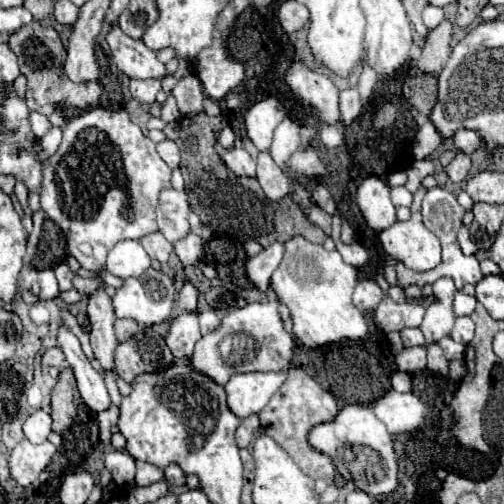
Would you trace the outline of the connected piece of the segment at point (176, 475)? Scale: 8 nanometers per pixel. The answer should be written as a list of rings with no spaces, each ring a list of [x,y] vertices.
[[[174,463],[168,465],[164,469],[164,475],[166,475],[168,485],[172,485],[172,487],[182,487],[184,485],[184,473],[182,473],[182,469],[178,465],[174,465]]]

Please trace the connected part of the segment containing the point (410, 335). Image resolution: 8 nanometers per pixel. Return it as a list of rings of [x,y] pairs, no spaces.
[[[406,327],[400,331],[400,337],[404,341],[404,347],[423,346],[426,345],[426,339],[422,335],[420,329],[416,327]]]

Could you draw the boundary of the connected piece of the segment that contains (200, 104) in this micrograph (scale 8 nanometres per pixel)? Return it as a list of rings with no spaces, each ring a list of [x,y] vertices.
[[[188,75],[180,79],[178,85],[172,89],[172,95],[184,117],[192,119],[192,115],[204,113],[204,93],[196,75]]]

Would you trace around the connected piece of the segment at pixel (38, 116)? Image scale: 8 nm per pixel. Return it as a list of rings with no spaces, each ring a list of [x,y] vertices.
[[[36,111],[28,113],[28,123],[30,123],[30,127],[32,127],[32,133],[34,133],[38,139],[50,129],[48,119],[46,119],[42,113],[36,113]]]

